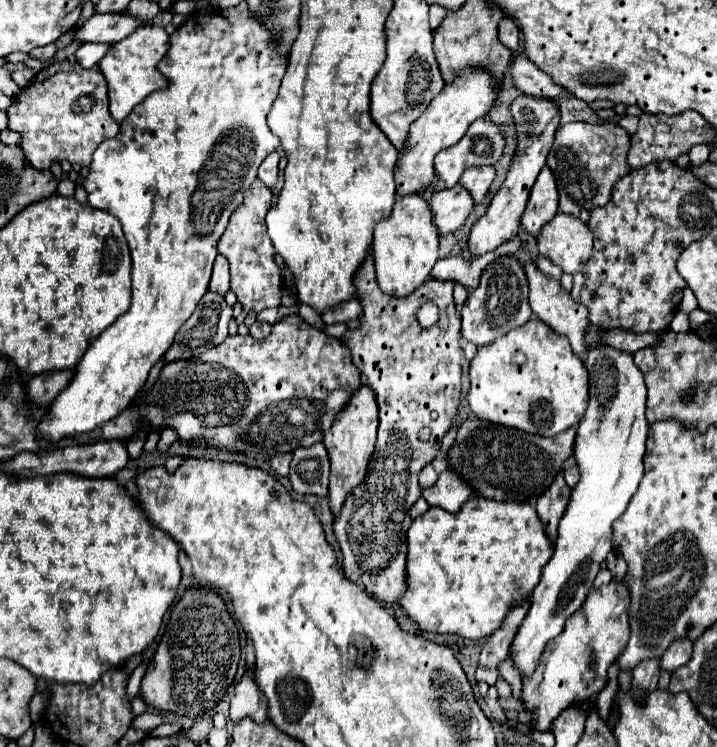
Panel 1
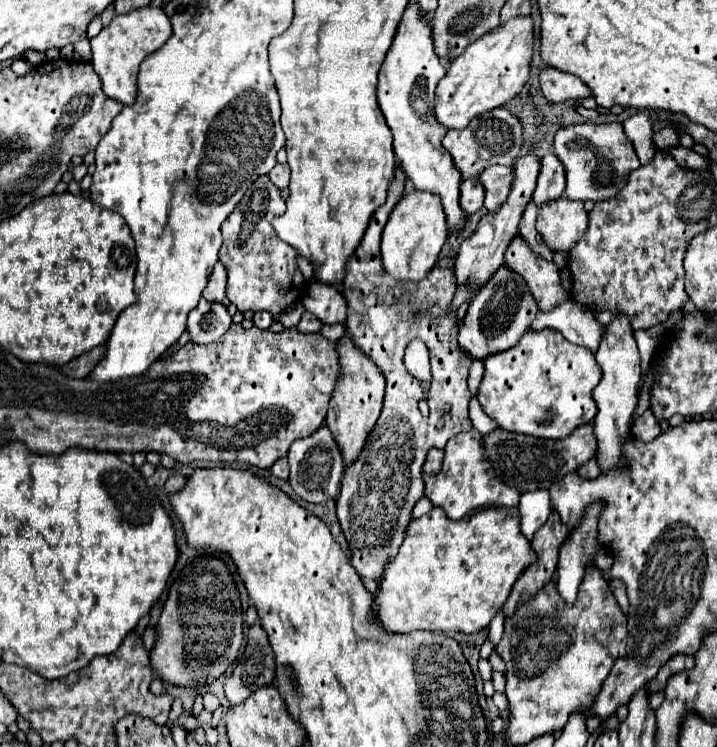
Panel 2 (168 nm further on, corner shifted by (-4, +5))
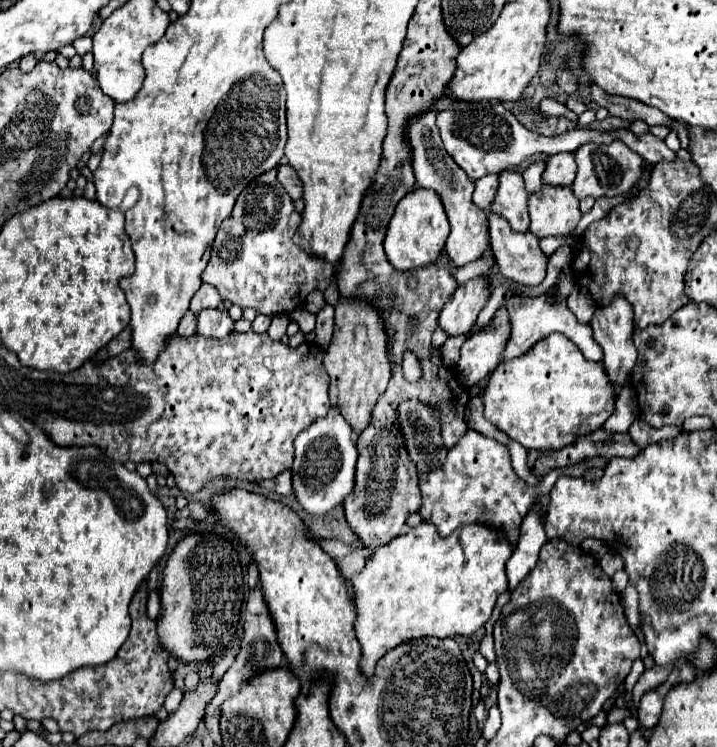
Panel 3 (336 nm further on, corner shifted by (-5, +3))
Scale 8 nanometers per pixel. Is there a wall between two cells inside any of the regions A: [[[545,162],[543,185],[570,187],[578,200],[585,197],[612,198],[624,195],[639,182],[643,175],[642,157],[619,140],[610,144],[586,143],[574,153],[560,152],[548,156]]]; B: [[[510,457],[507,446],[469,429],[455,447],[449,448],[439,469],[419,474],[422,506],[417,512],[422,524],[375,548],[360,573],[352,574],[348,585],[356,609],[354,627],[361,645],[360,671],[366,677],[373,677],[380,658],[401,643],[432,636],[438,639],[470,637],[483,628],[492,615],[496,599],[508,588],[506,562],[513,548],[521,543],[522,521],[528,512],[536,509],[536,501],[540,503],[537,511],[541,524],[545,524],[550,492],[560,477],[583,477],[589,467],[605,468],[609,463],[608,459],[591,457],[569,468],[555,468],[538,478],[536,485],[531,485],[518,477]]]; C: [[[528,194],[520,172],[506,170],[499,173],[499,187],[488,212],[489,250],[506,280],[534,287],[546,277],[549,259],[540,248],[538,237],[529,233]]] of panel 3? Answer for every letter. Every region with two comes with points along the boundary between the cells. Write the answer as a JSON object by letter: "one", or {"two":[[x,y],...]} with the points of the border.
{"A":{"two":[[574,153],[576,174],[571,187]]},"B":{"two":[[423,522],[429,522],[443,537],[463,525],[480,522],[498,530],[513,547]]},"C":{"two":[[490,211],[502,216],[512,229],[528,232]]}}

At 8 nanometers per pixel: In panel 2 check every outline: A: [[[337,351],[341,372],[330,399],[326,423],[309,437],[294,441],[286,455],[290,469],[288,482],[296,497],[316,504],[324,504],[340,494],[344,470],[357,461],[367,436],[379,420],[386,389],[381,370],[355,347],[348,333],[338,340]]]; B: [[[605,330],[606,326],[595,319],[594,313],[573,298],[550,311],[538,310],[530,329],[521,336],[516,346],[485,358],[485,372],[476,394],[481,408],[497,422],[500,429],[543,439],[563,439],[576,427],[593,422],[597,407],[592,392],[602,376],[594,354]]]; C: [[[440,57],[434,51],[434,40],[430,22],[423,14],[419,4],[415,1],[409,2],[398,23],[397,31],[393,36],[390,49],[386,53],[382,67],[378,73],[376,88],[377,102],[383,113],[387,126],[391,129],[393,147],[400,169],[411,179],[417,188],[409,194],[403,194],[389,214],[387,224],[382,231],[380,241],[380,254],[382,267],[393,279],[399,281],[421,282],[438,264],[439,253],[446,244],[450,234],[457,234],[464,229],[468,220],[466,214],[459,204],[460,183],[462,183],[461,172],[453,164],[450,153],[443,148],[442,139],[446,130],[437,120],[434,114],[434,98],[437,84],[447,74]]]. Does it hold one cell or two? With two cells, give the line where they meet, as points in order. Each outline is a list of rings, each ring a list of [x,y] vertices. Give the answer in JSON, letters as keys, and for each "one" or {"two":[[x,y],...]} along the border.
{"A":{"two":[[324,425],[330,430],[331,436],[342,456],[345,468]]},"B":{"two":[[530,328],[554,329],[569,341],[586,347],[593,354]]},"C":{"two":[[417,190],[427,190],[438,198],[450,233]]}}

